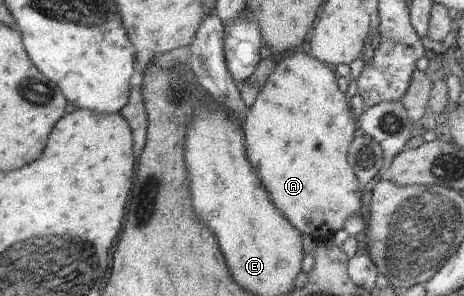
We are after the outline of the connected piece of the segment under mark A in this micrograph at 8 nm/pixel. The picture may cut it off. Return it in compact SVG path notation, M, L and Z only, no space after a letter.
M295 52L290 56L286 56L278 61L274 72L268 76L256 101L252 104L252 107L248 108L247 116L244 118L244 123L242 124L244 143L246 144L246 156L248 156L250 164L256 168L256 174L258 174L258 178L262 180L262 186L264 186L264 190L268 192L268 196L270 196L274 208L280 210L280 214L282 214L301 235L309 234L317 242L326 242L326 240L333 239L336 231L341 230L342 226L344 226L346 218L361 214L362 208L361 196L358 196L358 180L356 180L356 176L354 175L351 165L348 164L347 158L350 144L352 144L352 140L360 132L356 129L356 117L350 109L348 97L340 91L337 79L338 77L331 66L320 62L320 60L317 60L314 56L306 52Z

